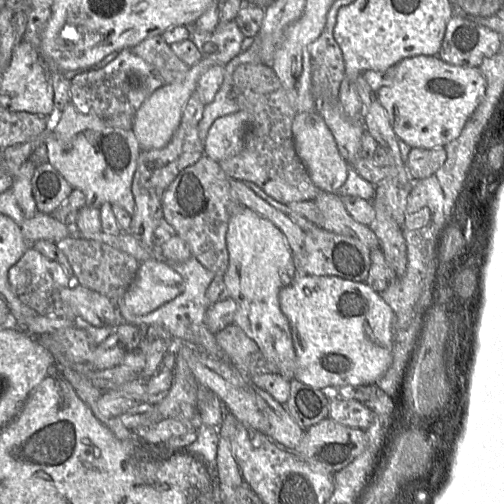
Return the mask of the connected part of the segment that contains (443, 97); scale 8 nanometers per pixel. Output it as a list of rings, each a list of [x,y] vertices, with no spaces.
[[[414,56],[396,65],[395,77],[389,86],[380,88],[375,98],[386,111],[398,139],[411,148],[433,149],[444,147],[456,139],[465,123],[480,103],[485,90],[485,79],[478,68],[459,67],[443,62],[438,56]]]

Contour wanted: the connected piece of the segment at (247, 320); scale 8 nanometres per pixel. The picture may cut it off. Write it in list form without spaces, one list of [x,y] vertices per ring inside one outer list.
[[[238,205],[228,223],[226,245],[229,262],[224,283],[237,306],[233,324],[256,342],[267,360],[275,365],[277,374],[291,381],[295,379],[296,354],[289,321],[280,307],[279,293],[298,273],[285,236],[270,220]]]

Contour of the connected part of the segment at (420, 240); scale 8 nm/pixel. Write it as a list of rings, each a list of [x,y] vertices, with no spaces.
[[[433,174],[425,179],[414,180],[412,189],[407,196],[407,203],[404,212],[404,222],[401,225],[401,231],[406,244],[406,271],[405,274],[395,279],[385,290],[380,292],[381,298],[391,308],[394,314],[393,335],[392,335],[392,362],[386,373],[376,381],[376,385],[384,391],[390,399],[395,397],[398,383],[403,370],[408,365],[411,354],[415,348],[425,310],[430,301],[430,285],[434,275],[435,243],[440,227],[445,222],[444,197],[438,179]]]

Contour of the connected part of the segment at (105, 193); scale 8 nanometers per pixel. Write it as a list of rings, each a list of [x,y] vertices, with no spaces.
[[[69,102],[49,119],[49,130],[43,144],[48,153],[48,163],[55,167],[73,188],[80,189],[86,197],[86,205],[100,208],[105,202],[120,204],[132,217],[135,199],[132,181],[142,150],[132,130],[114,128],[97,115],[82,113]]]

